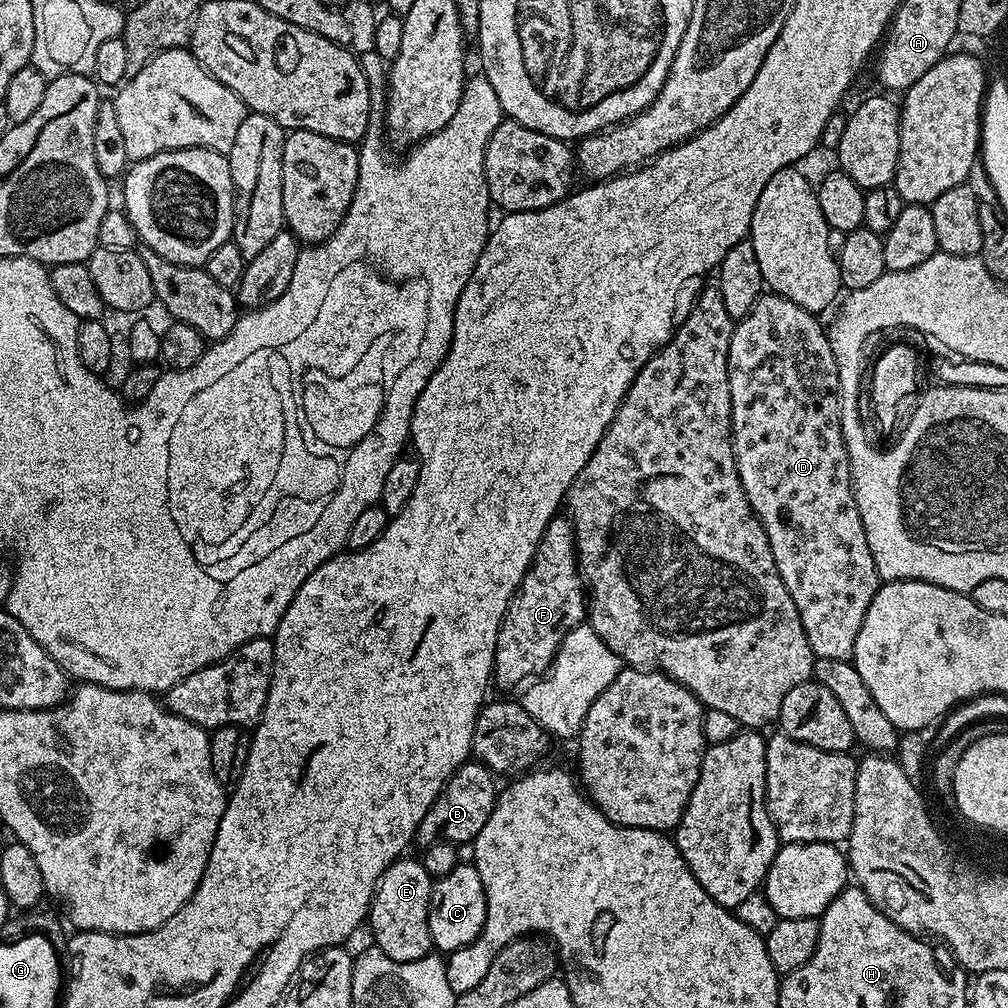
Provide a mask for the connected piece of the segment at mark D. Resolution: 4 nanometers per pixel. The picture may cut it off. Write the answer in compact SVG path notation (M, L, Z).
M764 294L741 320L735 321L728 351L728 377L732 399L732 449L736 455L738 474L742 478L746 498L766 530L766 538L770 542L770 550L774 554L778 574L782 574L782 582L786 582L786 590L790 590L790 598L794 598L794 606L798 606L798 614L802 618L802 630L806 630L806 638L812 647L813 657L852 660L854 642L858 638L858 630L862 630L862 618L866 618L866 610L870 610L870 602L882 581L874 566L874 554L870 554L870 546L866 542L862 514L858 514L852 489L850 458L846 454L846 442L842 438L838 366L834 362L834 350L828 341L825 325L820 325L816 320L819 319L813 313L798 306L790 298Z

